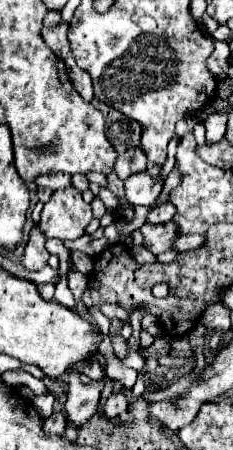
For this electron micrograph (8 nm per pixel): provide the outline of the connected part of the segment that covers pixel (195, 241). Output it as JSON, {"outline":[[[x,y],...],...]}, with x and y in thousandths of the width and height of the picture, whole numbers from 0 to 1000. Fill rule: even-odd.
{"outline":[[[824,520],[824,524],[773,524],[764,542],[747,542],[747,560],[798,560],[798,556],[841,556],[876,542],[867,520]]]}

